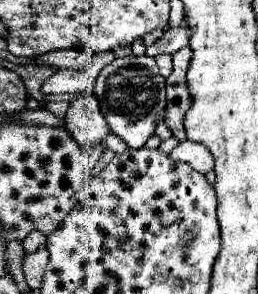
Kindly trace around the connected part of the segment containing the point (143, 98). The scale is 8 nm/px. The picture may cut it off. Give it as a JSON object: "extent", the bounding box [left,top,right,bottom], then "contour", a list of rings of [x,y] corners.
{"extent":[95,56,165,148],"contour":[[[149,56],[115,58],[105,66],[95,82],[95,96],[107,118],[109,130],[119,136],[129,148],[141,148],[155,134],[157,122],[165,116],[165,78]]]}

